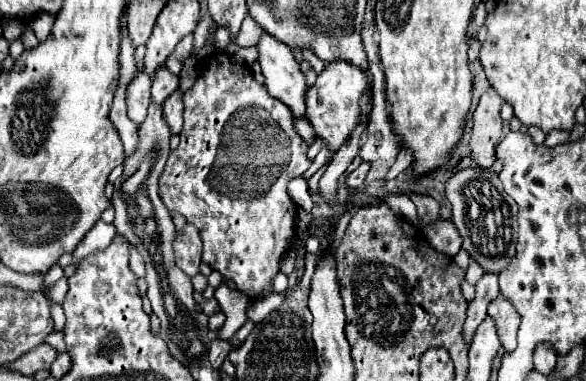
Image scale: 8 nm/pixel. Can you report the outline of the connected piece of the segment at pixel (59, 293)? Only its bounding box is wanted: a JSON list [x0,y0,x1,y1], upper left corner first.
[47,277,67,305]

